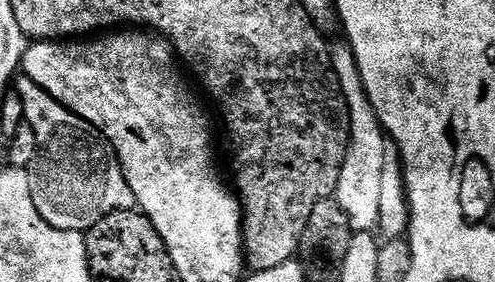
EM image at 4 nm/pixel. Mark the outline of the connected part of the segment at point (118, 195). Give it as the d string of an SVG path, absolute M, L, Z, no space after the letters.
M22 76L16 82L16 94L23 102L23 116L25 125L32 128L35 133L37 154L29 167L30 191L32 192L32 204L36 204L36 212L52 228L61 230L88 231L104 216L112 212L124 212L135 209L134 193L124 176L118 159L110 148L110 143L99 134L98 129L85 122L80 116L76 116L66 106L61 106L40 84L33 82L31 78Z

